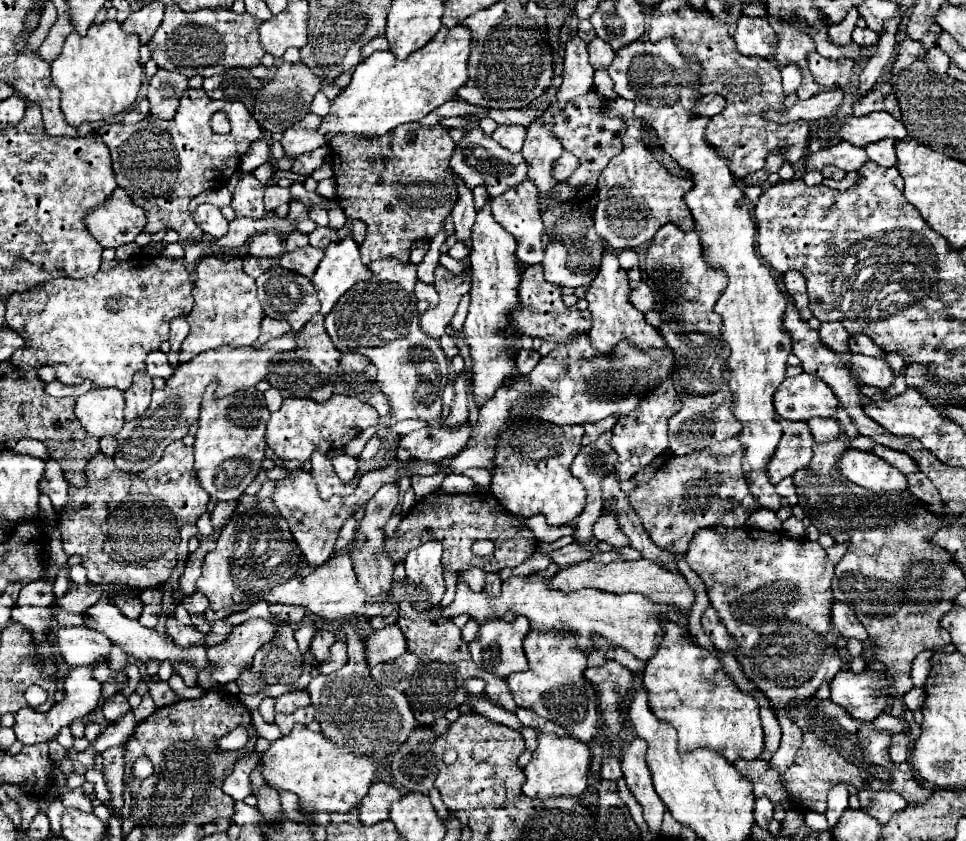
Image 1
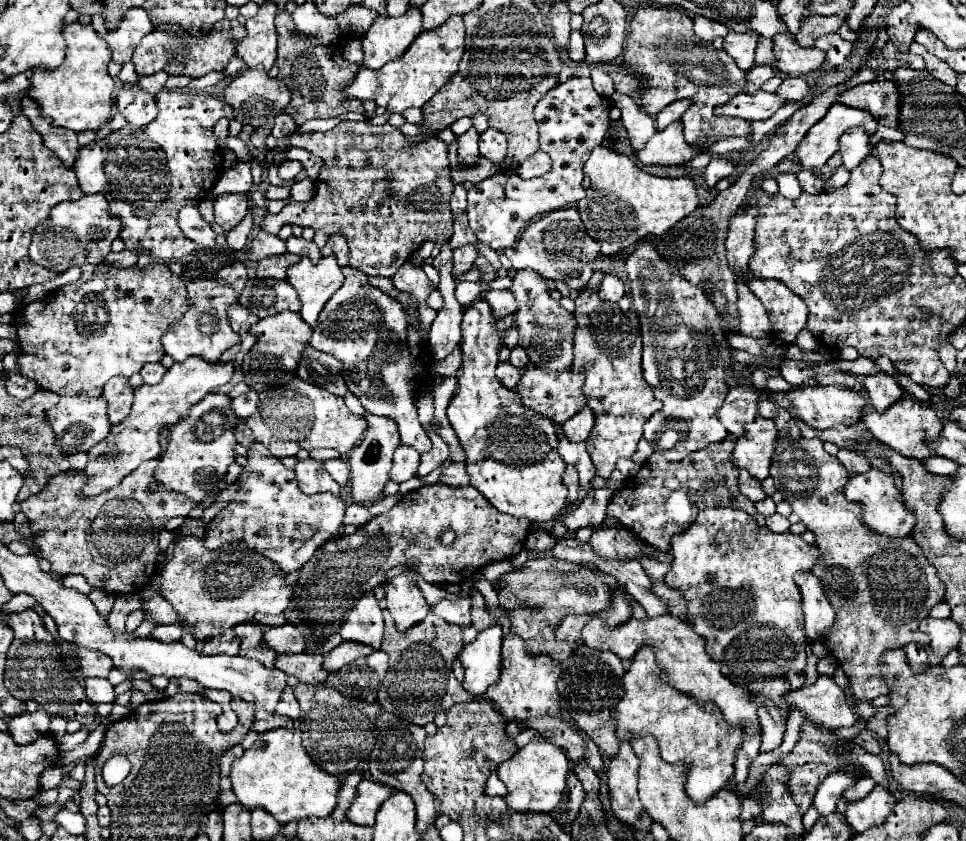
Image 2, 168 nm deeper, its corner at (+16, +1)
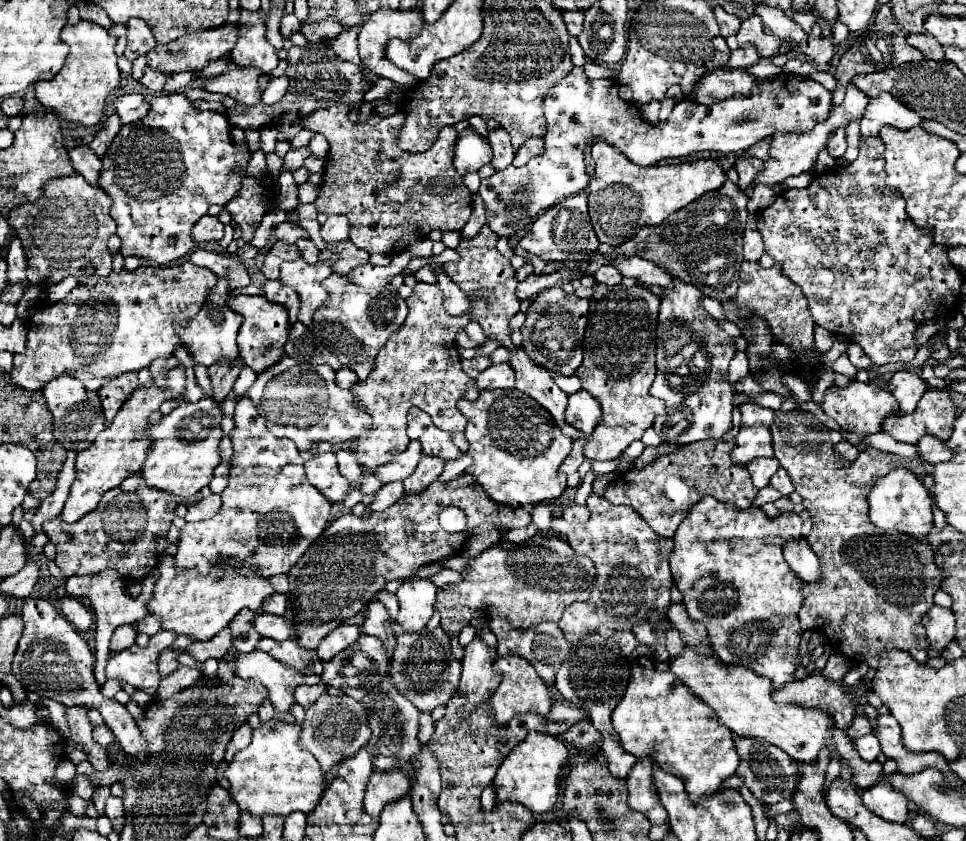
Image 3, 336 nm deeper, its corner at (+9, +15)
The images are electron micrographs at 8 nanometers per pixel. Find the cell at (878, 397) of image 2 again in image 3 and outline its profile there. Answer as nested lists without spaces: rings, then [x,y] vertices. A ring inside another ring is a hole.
[[[897,371],[889,381],[889,391],[899,401],[899,407],[903,409],[903,413],[913,413],[919,399],[927,391],[927,383],[919,377],[919,373]]]

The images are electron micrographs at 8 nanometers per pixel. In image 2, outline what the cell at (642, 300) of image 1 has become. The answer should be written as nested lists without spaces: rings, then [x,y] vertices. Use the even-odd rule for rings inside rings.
[[[606,275],[604,281],[600,283],[600,289],[598,289],[598,295],[604,299],[604,301],[612,301],[612,303],[618,303],[622,297],[624,297],[624,283],[622,279],[614,277],[614,275]]]

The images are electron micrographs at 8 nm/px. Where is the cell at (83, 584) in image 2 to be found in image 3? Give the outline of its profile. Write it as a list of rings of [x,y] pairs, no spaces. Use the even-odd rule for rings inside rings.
[[[107,569],[103,573],[95,573],[91,577],[71,577],[65,583],[67,595],[71,597],[79,597],[85,595],[91,601],[93,613],[95,613],[95,621],[97,621],[97,635],[95,635],[95,679],[103,685],[107,681],[105,677],[105,665],[109,661],[109,641],[113,631],[119,625],[127,625],[127,623],[135,623],[143,617],[147,617],[147,597],[151,597],[151,589],[153,589],[155,577],[147,577],[143,583],[143,591],[139,597],[127,597],[123,593],[123,577],[119,573],[115,573],[113,569]]]

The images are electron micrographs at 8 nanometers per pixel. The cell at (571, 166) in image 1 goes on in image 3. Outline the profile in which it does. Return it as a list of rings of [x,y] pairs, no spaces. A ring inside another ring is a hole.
[[[527,139],[527,143],[523,145],[523,149],[519,149],[519,153],[515,153],[513,165],[525,165],[531,157],[535,157],[537,153],[541,153],[543,149],[543,139]]]

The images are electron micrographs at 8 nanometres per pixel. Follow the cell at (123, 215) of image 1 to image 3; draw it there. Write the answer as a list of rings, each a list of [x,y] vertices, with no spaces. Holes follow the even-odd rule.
[[[79,173],[47,181],[43,197],[11,209],[9,225],[17,229],[27,255],[27,281],[37,287],[51,287],[61,283],[71,271],[81,269],[85,261],[95,263],[97,277],[111,273],[111,255],[107,241],[115,233],[115,221],[109,215],[111,197],[103,189],[87,185]],[[43,209],[43,217],[39,215]]]

